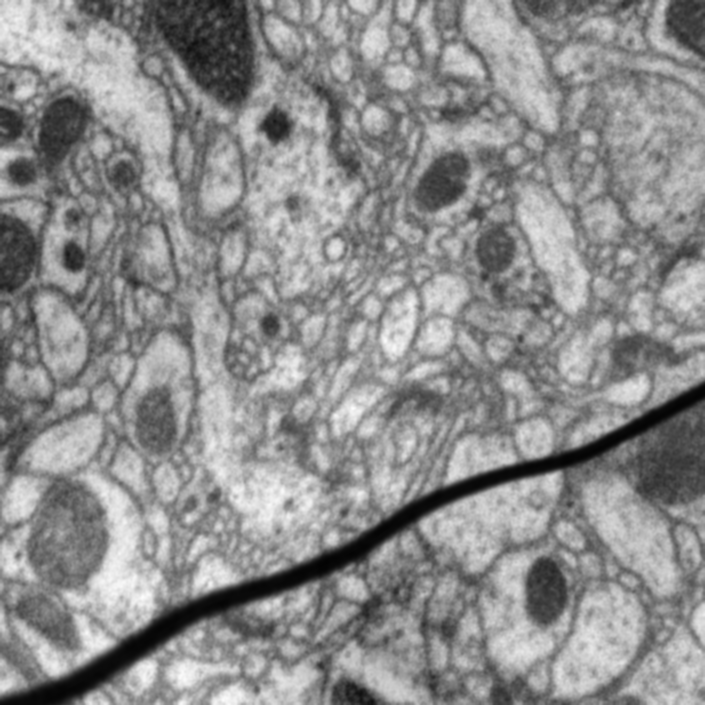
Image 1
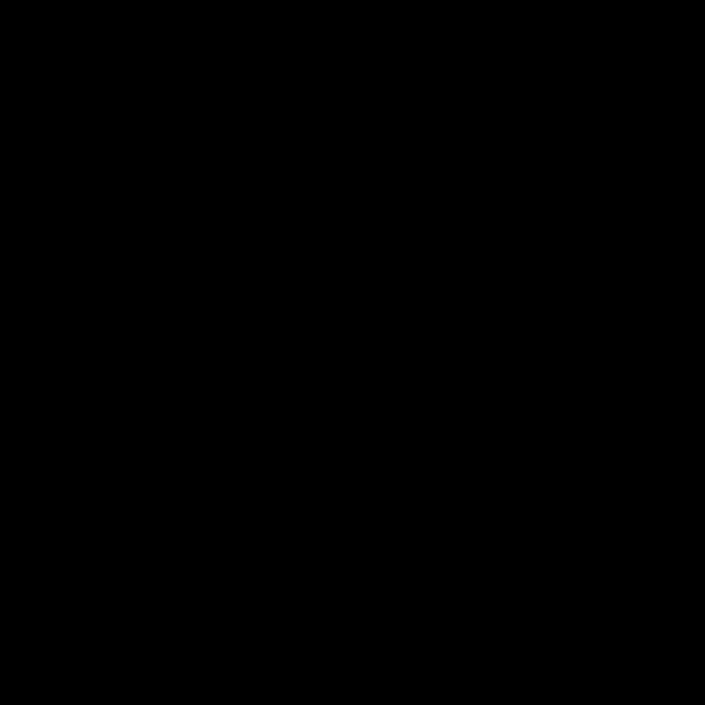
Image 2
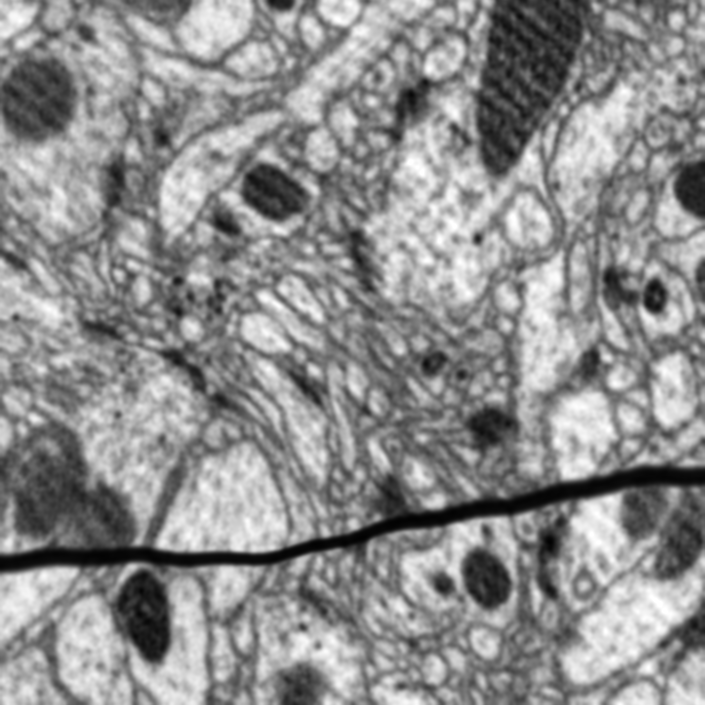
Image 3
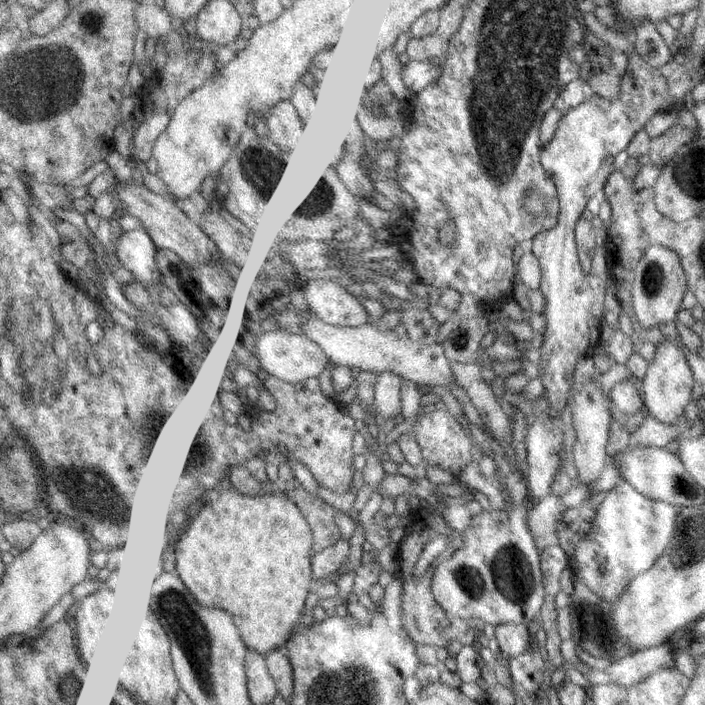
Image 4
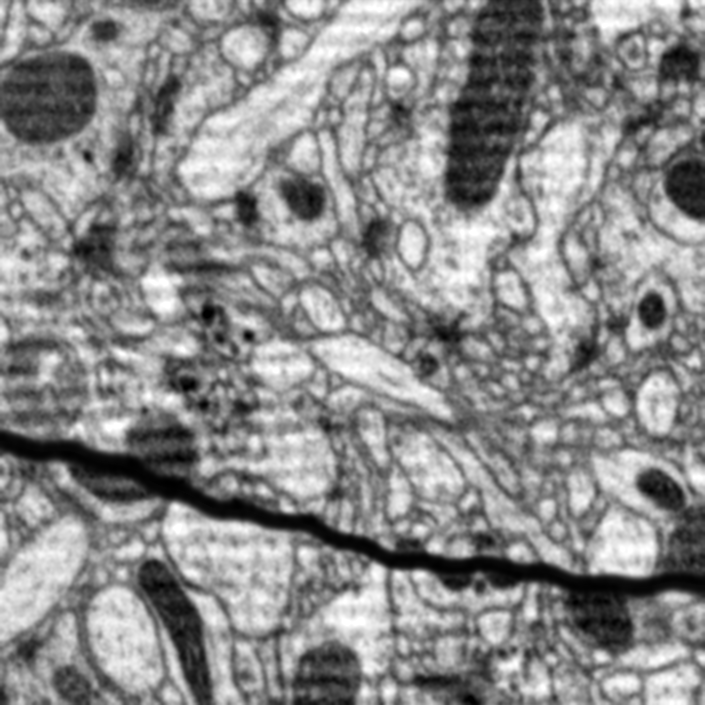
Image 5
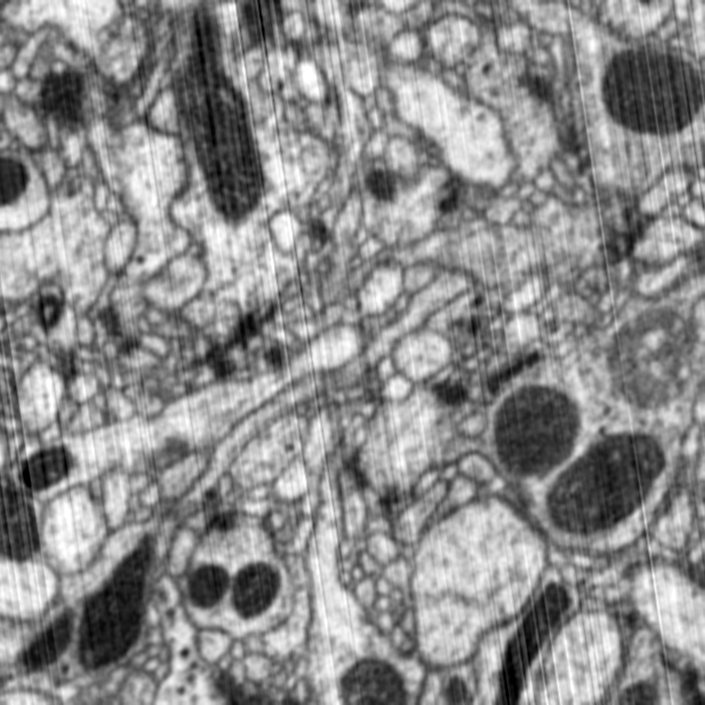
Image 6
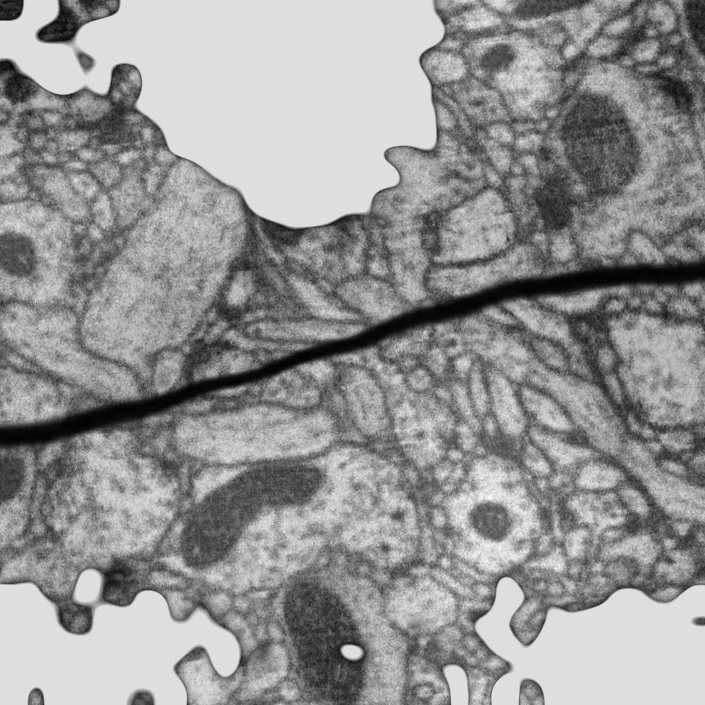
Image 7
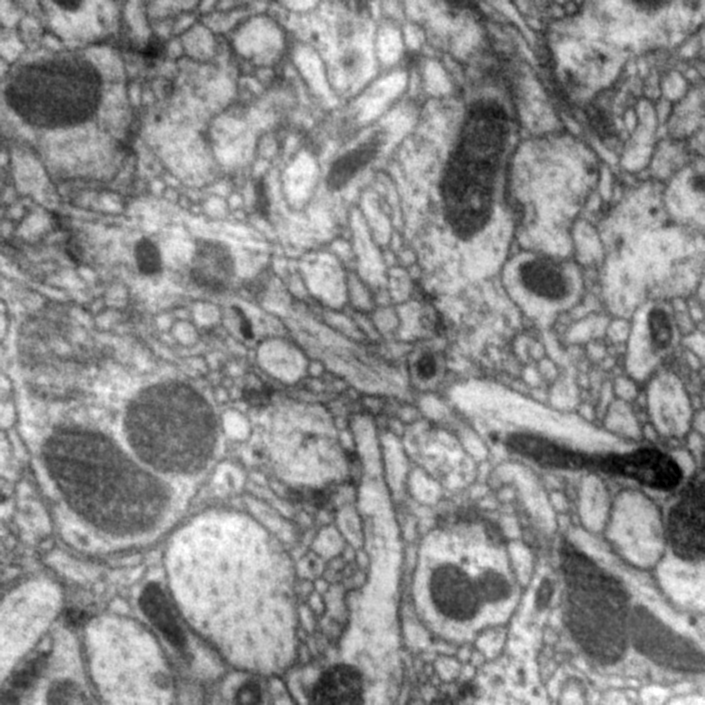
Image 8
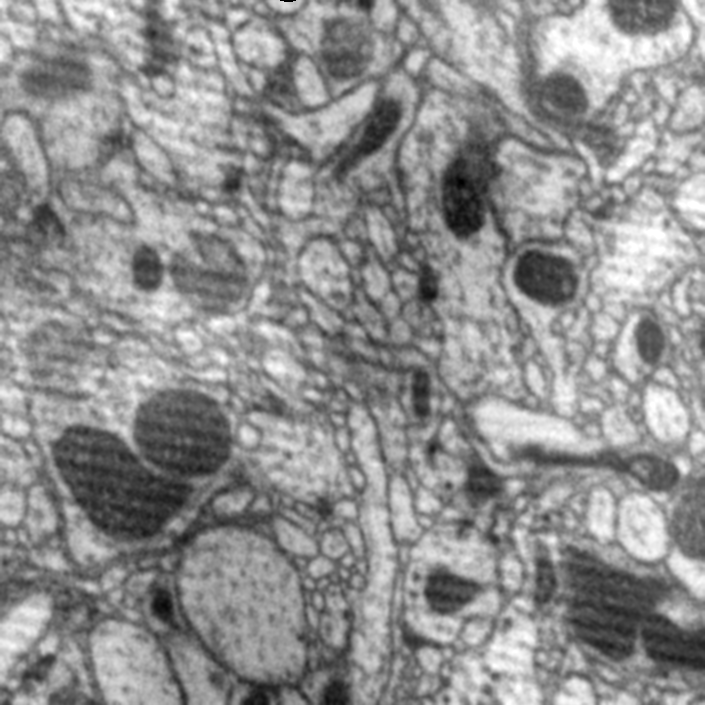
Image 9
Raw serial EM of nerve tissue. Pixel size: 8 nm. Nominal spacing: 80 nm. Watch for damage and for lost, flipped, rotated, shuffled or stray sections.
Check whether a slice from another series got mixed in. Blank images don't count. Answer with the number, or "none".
7

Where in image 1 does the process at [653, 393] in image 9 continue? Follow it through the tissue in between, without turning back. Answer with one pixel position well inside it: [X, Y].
[64, 341]

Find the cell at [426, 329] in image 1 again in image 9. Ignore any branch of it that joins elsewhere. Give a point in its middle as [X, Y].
[285, 370]

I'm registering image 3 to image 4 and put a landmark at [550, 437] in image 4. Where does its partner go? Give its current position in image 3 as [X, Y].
[538, 473]

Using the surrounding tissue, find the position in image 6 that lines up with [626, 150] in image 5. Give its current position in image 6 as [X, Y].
[77, 143]

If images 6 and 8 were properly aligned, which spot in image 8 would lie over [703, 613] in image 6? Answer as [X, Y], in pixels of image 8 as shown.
[1, 613]

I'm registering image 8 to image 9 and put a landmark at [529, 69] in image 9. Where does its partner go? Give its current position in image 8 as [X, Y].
[535, 72]

